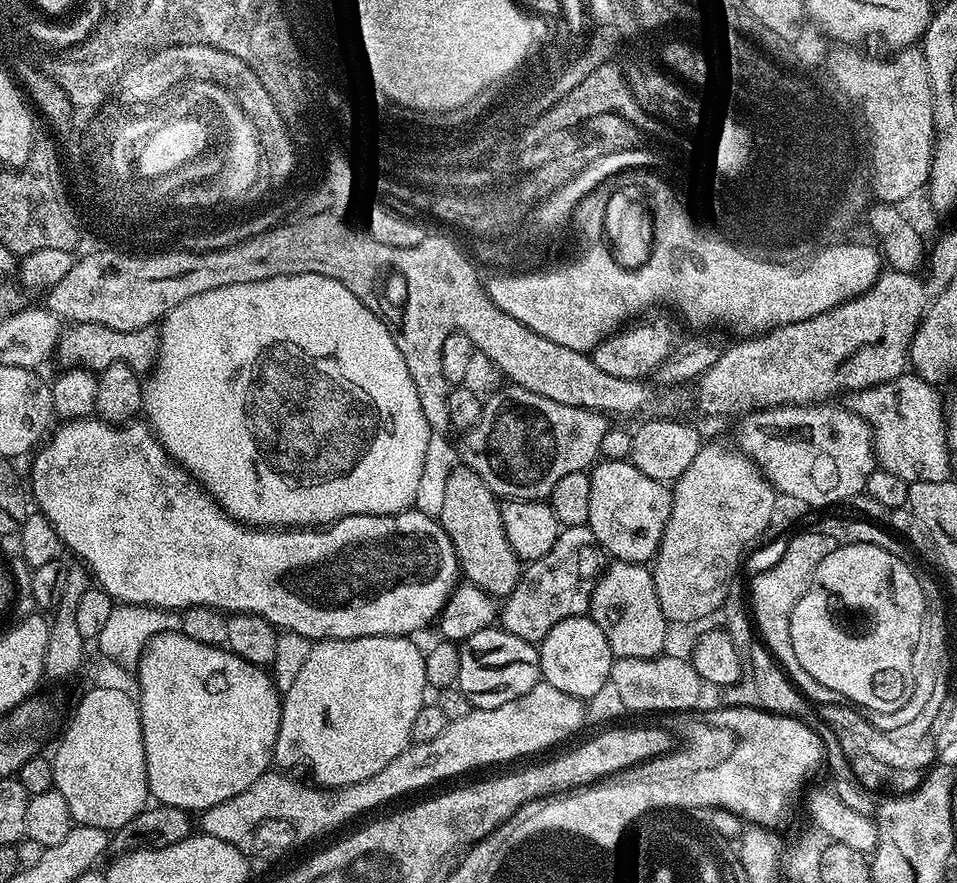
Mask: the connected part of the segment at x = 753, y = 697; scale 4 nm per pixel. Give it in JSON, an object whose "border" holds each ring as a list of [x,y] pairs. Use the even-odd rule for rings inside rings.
{"border":[[[734,578],[728,587],[727,598],[724,599],[722,616],[725,616],[725,631],[734,638],[734,642],[739,646],[741,653],[746,654],[746,660],[750,669],[750,676],[742,678],[738,683],[727,685],[721,689],[719,703],[725,706],[742,706],[756,709],[762,709],[764,712],[778,713],[780,716],[798,717],[806,720],[814,708],[811,701],[803,692],[792,682],[791,677],[785,672],[785,669],[775,660],[771,651],[756,644],[752,648],[752,642],[756,639],[754,626],[748,611],[746,601],[746,588],[740,582],[740,579]]]}

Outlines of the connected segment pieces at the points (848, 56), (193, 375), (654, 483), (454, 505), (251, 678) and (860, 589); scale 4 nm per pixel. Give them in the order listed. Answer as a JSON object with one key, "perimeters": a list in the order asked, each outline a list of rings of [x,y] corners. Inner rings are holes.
{"perimeters":[[[[919,47],[909,48],[903,51],[903,56],[893,64],[880,64],[879,61],[861,59],[854,54],[852,48],[840,48],[836,55],[832,56],[832,70],[837,80],[854,96],[864,101],[865,111],[872,121],[872,127],[876,128],[875,134],[876,157],[870,160],[872,167],[872,188],[876,191],[875,199],[886,204],[903,205],[903,200],[911,198],[915,192],[922,193],[929,183],[931,174],[932,155],[936,148],[936,132],[934,122],[934,100],[930,70],[927,69],[926,58]]],[[[294,274],[293,276],[279,276],[278,278],[266,278],[262,282],[242,282],[242,286],[222,286],[218,290],[198,292],[181,299],[177,308],[173,307],[159,325],[160,354],[156,357],[156,366],[150,375],[143,381],[144,406],[143,415],[153,432],[156,433],[160,445],[168,451],[176,463],[180,464],[194,479],[201,484],[204,491],[228,513],[234,520],[247,524],[254,528],[311,528],[313,526],[327,526],[335,520],[341,520],[347,516],[394,516],[398,512],[409,511],[415,502],[415,492],[418,490],[418,482],[422,475],[424,451],[427,448],[427,440],[430,429],[426,418],[422,414],[422,405],[418,400],[418,393],[414,388],[414,381],[410,378],[410,370],[406,370],[406,362],[390,334],[390,330],[378,319],[374,313],[361,300],[354,298],[342,282],[334,278],[326,278],[322,274]]],[[[601,459],[599,463],[591,469],[590,472],[590,518],[587,527],[594,534],[594,538],[600,547],[613,561],[624,560],[627,563],[647,565],[649,562],[655,561],[656,553],[660,550],[660,543],[664,537],[664,531],[668,525],[669,518],[672,517],[672,490],[665,481],[655,480],[654,478],[646,478],[646,474],[642,474],[642,470],[635,468],[628,460],[606,460]]],[[[457,466],[446,482],[442,512],[438,517],[444,533],[454,546],[463,579],[493,598],[508,597],[520,581],[522,571],[522,561],[514,554],[506,538],[500,506],[501,501],[497,495],[474,470]]],[[[177,630],[158,634],[145,646],[134,669],[134,675],[140,679],[138,707],[140,709],[140,725],[144,735],[148,790],[151,799],[156,804],[183,808],[189,814],[199,814],[210,806],[218,806],[218,802],[226,802],[226,798],[234,798],[234,794],[242,794],[242,790],[246,790],[246,786],[250,786],[250,782],[254,782],[262,773],[269,771],[276,751],[282,696],[276,685],[272,683],[271,675],[265,669],[238,658],[238,654],[229,652],[227,647],[214,648],[206,646],[202,642],[194,642],[194,638],[186,638],[184,632]]],[[[842,544],[830,554],[826,554],[826,558],[822,558],[822,566],[818,566],[818,570],[814,574],[812,585],[804,591],[798,606],[794,606],[794,614],[790,614],[790,618],[786,621],[786,635],[788,641],[792,643],[799,671],[810,674],[810,678],[822,682],[822,686],[826,686],[830,690],[838,690],[845,701],[851,702],[869,713],[898,711],[910,698],[914,686],[914,673],[911,668],[918,660],[919,635],[922,629],[924,610],[919,575],[916,572],[912,573],[912,566],[909,561],[894,558],[894,554],[886,554],[886,550],[878,550],[878,546],[869,544]]]]}

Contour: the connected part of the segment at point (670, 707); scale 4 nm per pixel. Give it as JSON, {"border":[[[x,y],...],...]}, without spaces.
{"border":[[[661,654],[649,659],[626,658],[613,659],[610,687],[617,691],[621,705],[632,712],[677,712],[695,709],[701,702],[700,675],[694,670],[691,659]]]}

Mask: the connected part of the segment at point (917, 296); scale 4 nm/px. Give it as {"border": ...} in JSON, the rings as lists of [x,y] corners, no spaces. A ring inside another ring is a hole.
{"border":[[[895,270],[881,271],[870,290],[826,310],[826,314],[806,318],[806,322],[772,328],[768,332],[741,339],[741,344],[729,343],[718,362],[714,362],[714,366],[710,366],[710,370],[695,381],[697,410],[708,416],[740,418],[749,412],[759,412],[761,408],[780,408],[784,404],[819,406],[836,398],[832,396],[843,397],[861,392],[864,388],[885,384],[905,375],[910,364],[908,351],[912,349],[916,327],[924,319],[930,303],[928,288],[918,277]]]}

